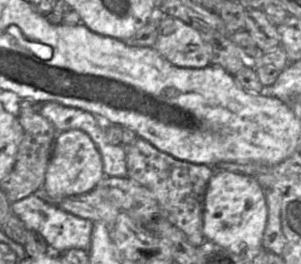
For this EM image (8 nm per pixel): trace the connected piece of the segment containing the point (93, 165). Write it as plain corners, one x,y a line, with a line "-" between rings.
76,129
58,132
42,186
47,197
61,200
64,197
88,193
104,177
100,152
88,134

